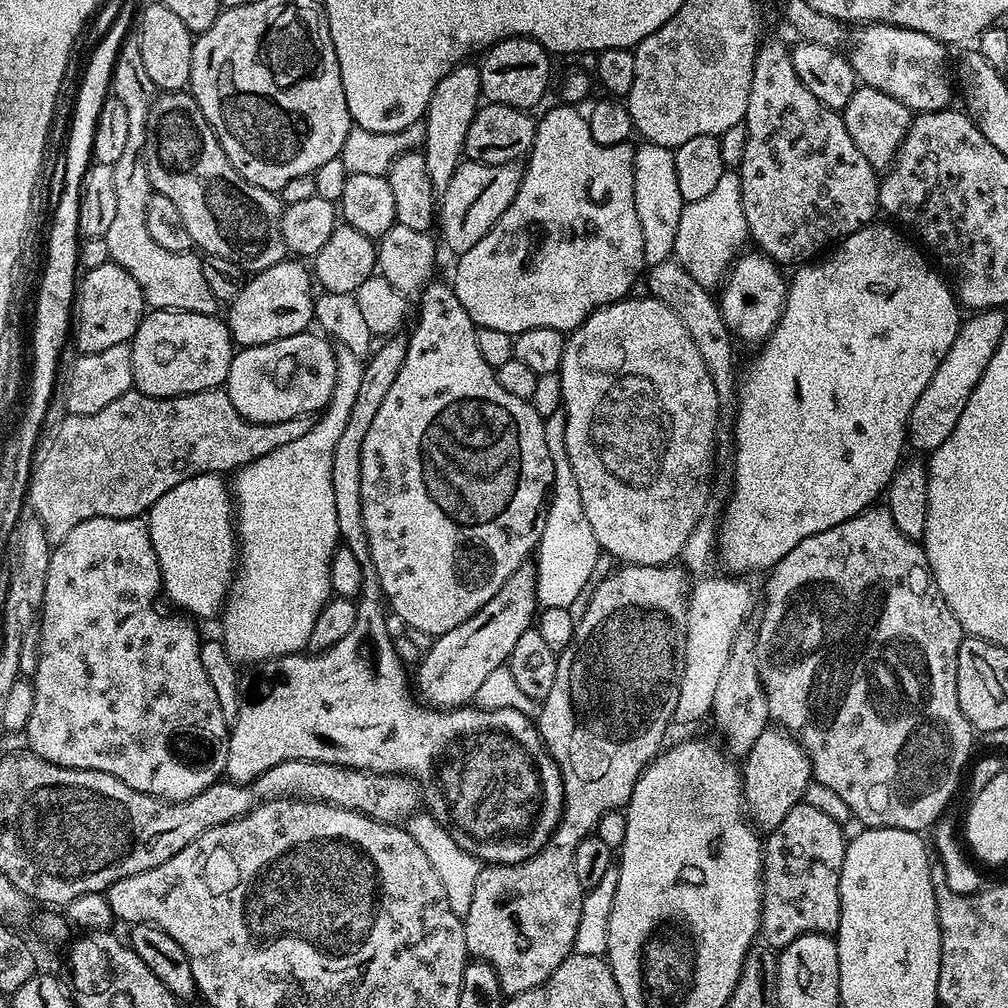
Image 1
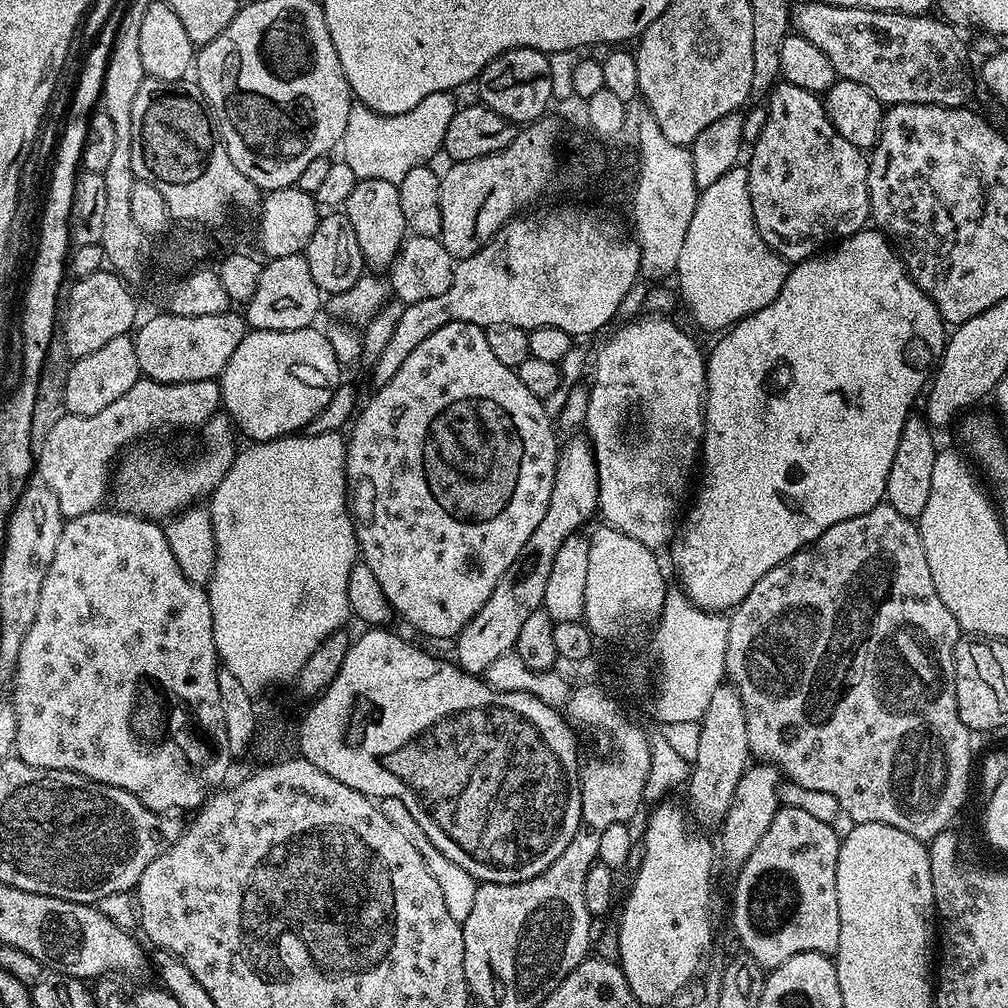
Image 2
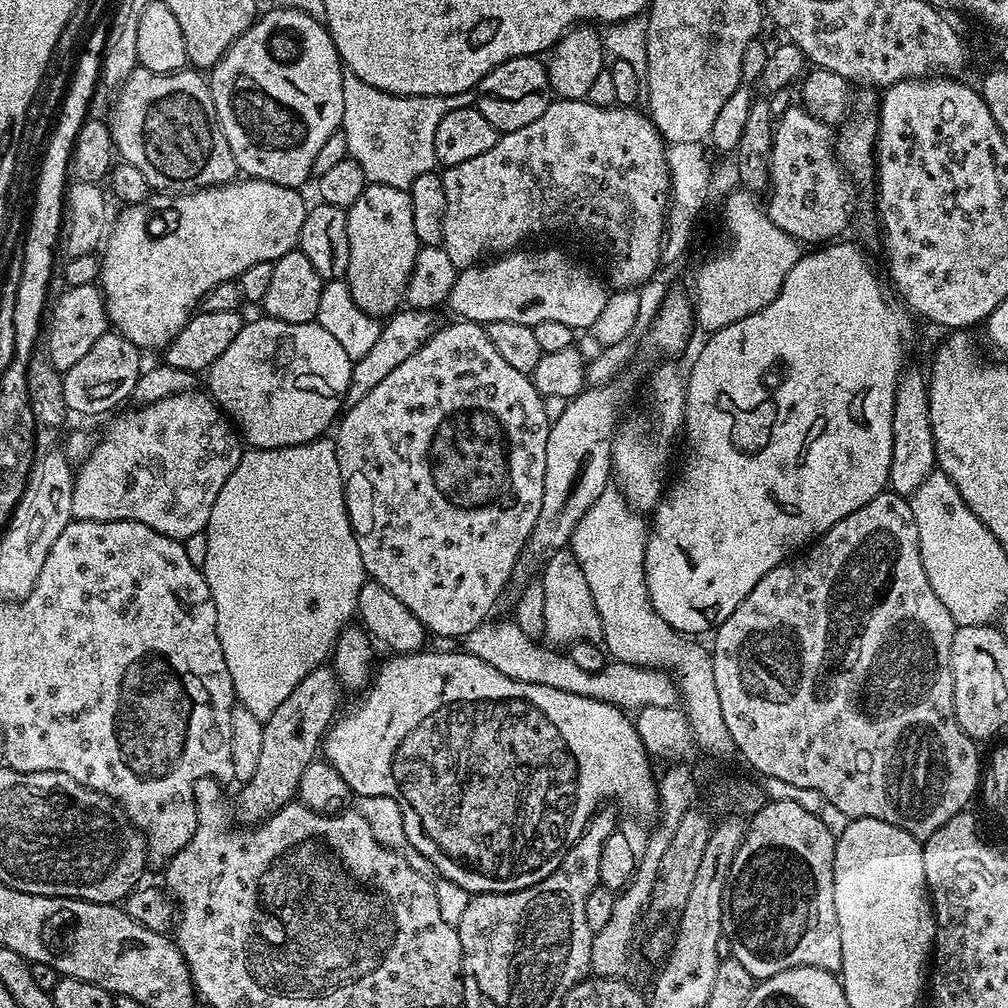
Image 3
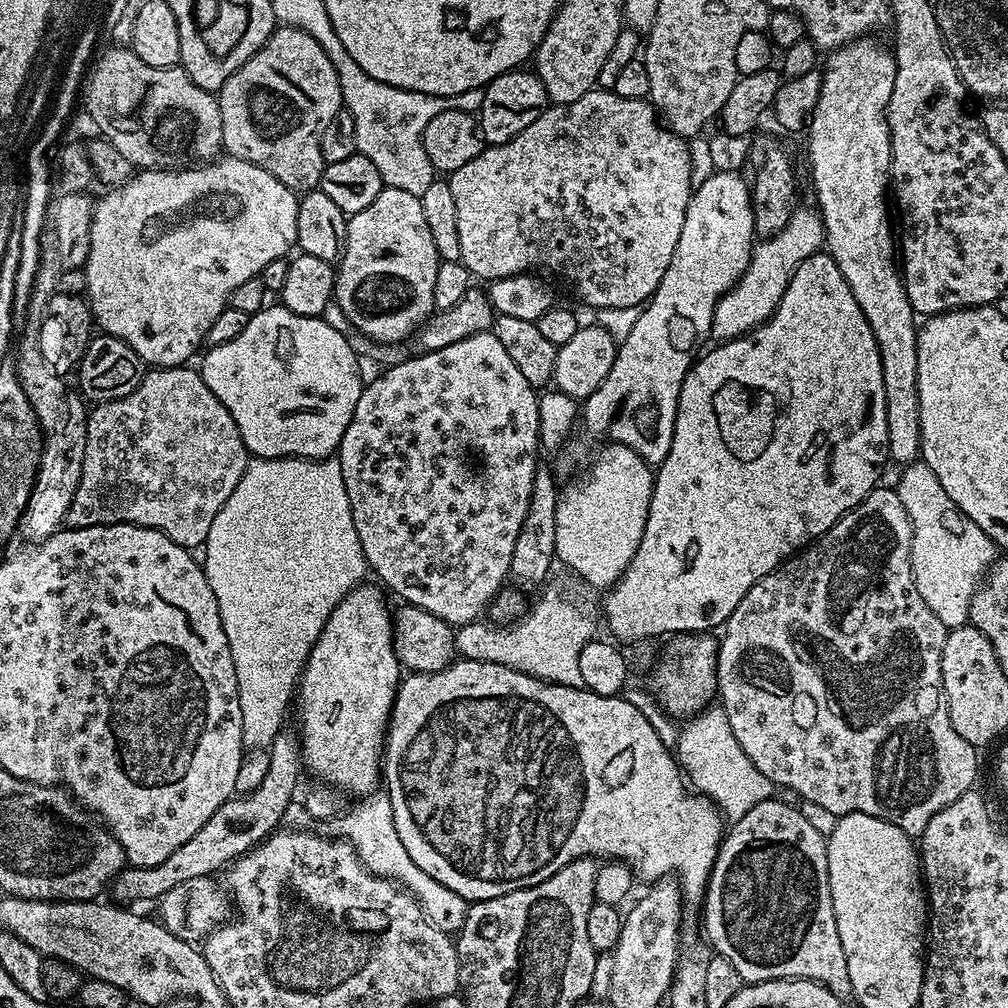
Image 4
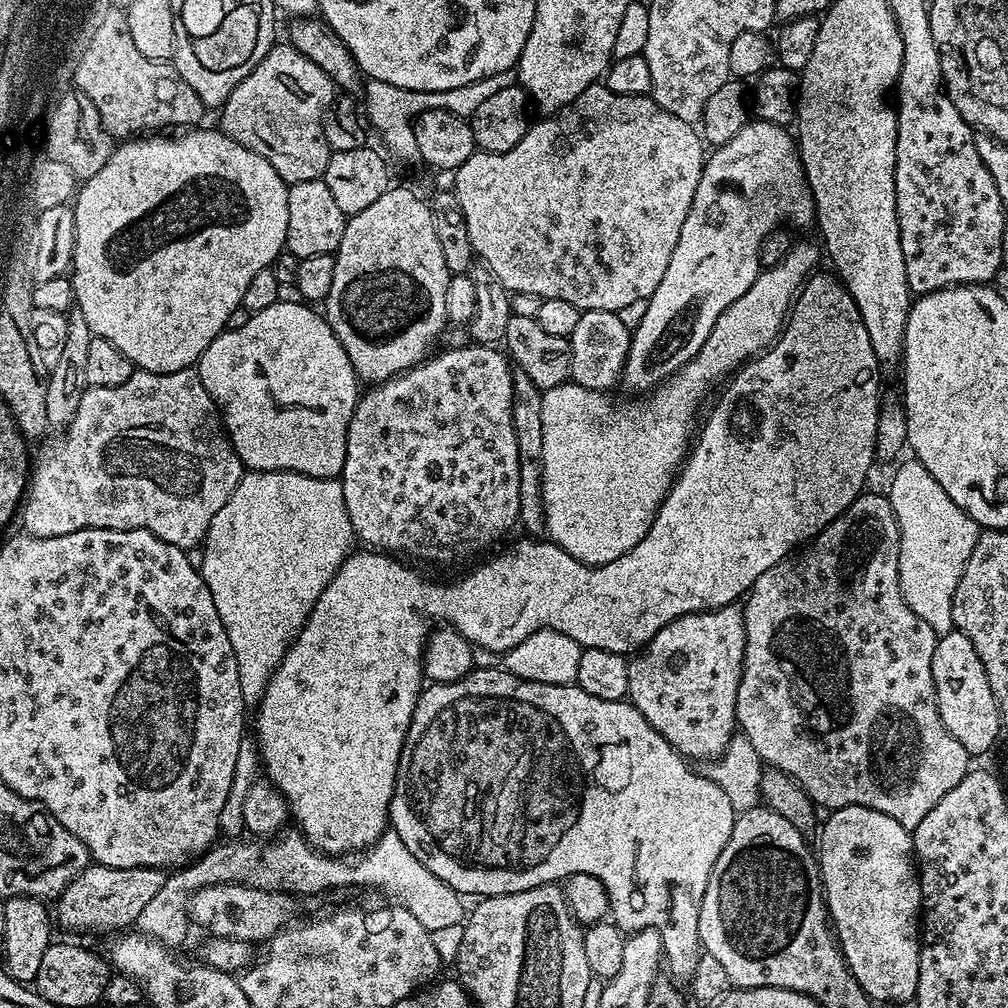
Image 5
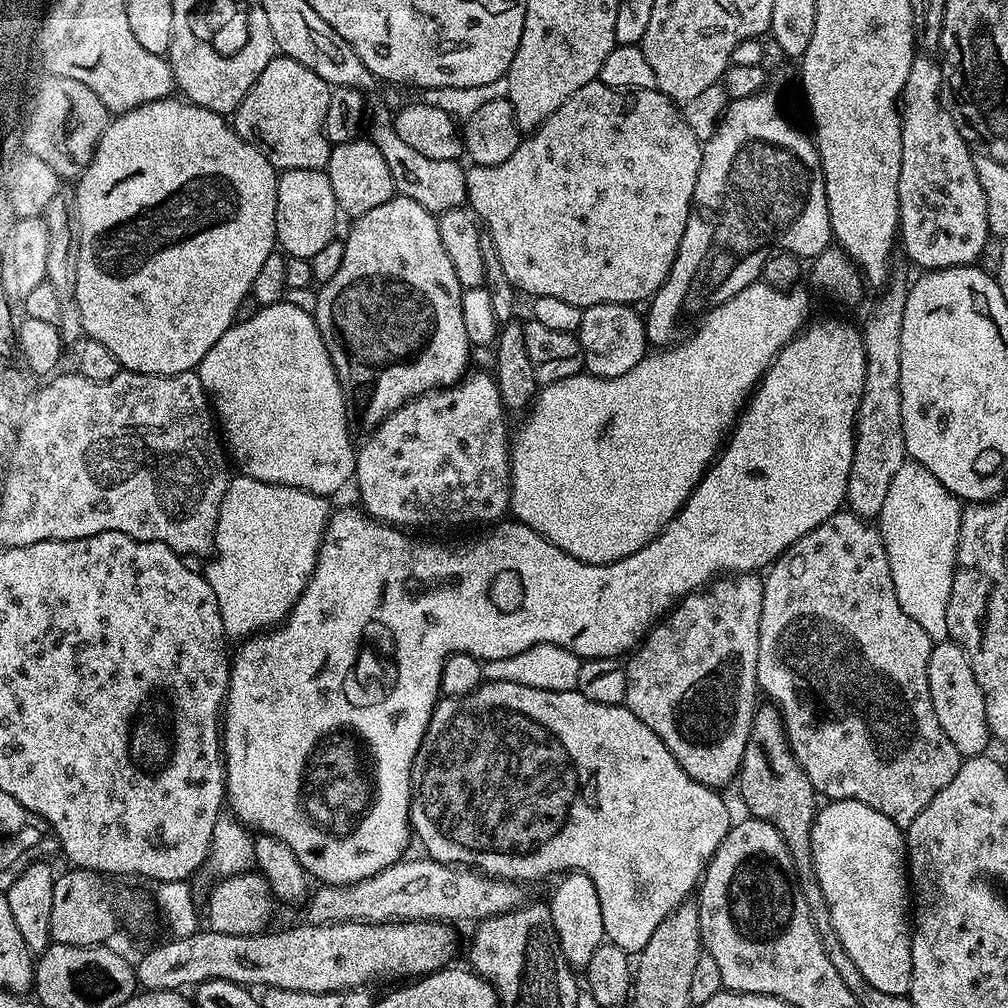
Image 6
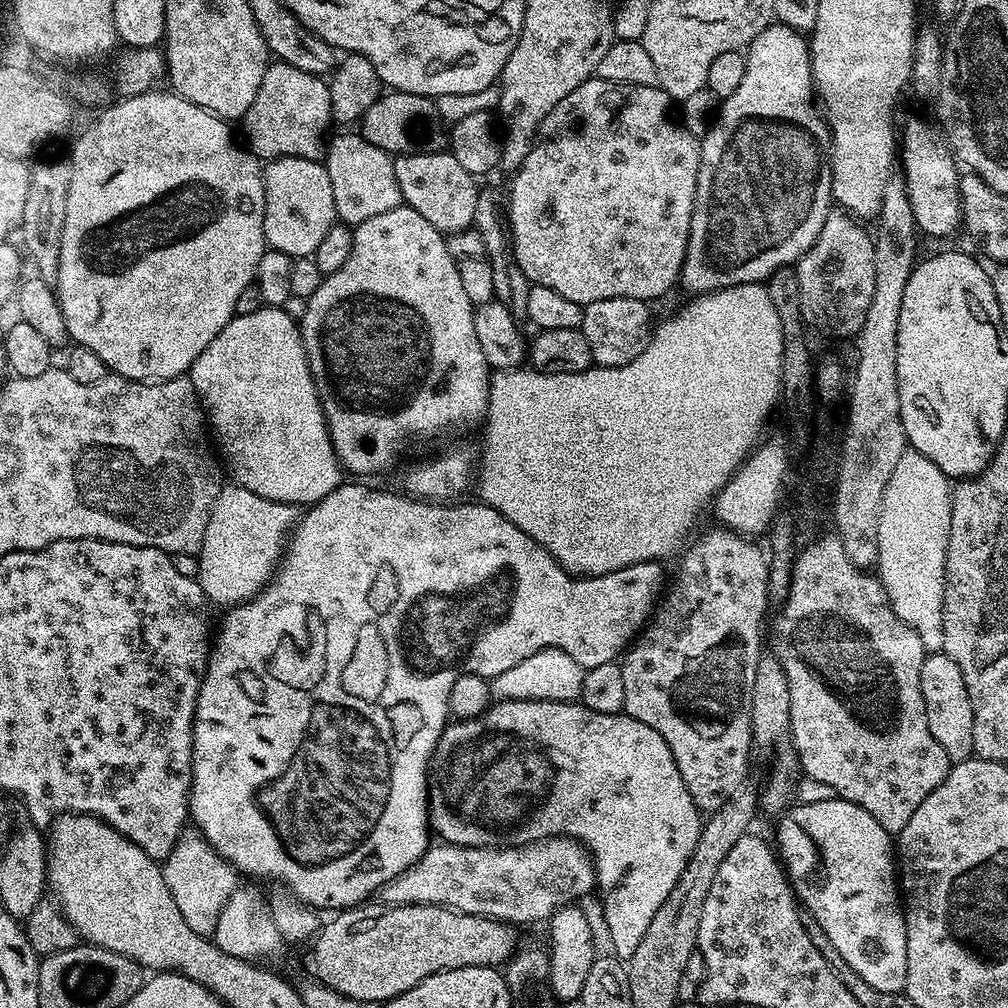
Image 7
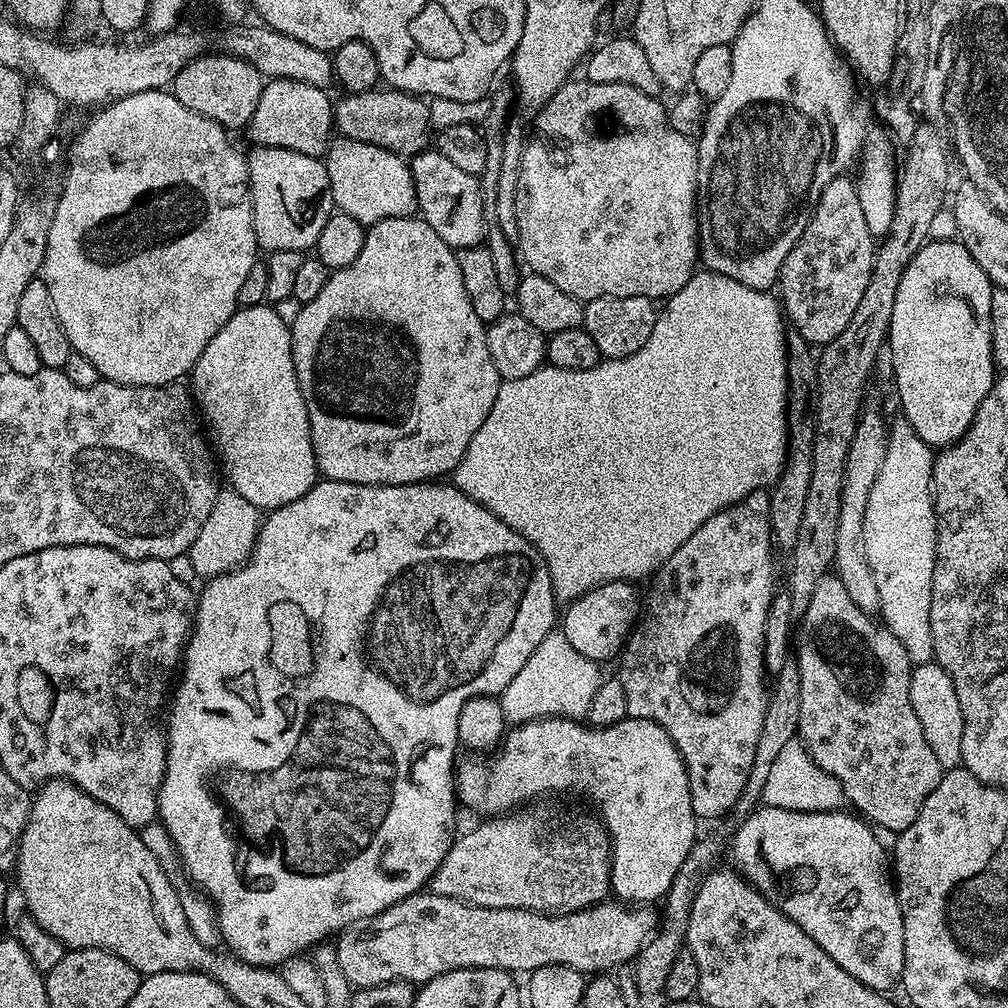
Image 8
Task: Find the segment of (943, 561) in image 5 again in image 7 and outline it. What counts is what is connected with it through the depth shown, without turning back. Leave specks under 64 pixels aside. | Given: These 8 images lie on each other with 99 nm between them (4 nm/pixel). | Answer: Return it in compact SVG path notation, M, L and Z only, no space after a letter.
M905 450L894 465L890 482L886 482L886 494L882 494L876 527L875 567L894 614L898 614L898 618L902 618L902 622L922 638L922 646L928 654L939 652L944 647L942 606L951 509L950 477L938 470L926 454Z

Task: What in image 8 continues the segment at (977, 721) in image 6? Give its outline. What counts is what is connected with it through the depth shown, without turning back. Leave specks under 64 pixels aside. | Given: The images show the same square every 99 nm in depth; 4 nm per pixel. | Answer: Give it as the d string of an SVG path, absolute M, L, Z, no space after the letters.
M933 662L913 667L910 678L910 704L914 706L914 714L918 714L922 734L926 734L926 742L930 745L930 750L934 750L934 758L938 758L941 769L961 767L964 733L962 706L958 702L958 690L954 690L950 674L946 674L940 664Z

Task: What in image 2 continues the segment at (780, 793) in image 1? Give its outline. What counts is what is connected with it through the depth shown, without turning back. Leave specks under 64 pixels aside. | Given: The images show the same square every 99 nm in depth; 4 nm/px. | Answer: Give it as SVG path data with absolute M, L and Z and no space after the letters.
M763 762L753 763L744 771L742 778L738 778L738 790L734 790L734 798L730 802L730 810L726 814L724 823L719 825L720 844L718 840L718 852L726 863L732 867L732 870L739 870L744 865L746 858L750 858L750 854L754 854L754 846L758 846L758 842L762 842L762 834L766 834L766 830L770 830L770 822L774 822L774 814L779 812L782 805L779 802L779 786L782 783L782 773L780 769L775 768L772 764Z

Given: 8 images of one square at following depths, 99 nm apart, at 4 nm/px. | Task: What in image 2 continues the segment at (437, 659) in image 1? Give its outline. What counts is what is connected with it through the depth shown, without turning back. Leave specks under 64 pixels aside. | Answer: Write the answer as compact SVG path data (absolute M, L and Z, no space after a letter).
M569 435L568 441L561 443L556 457L554 470L554 490L550 490L550 506L546 506L546 515L538 522L534 534L526 538L526 546L510 562L506 574L498 578L498 586L494 586L494 594L486 598L482 610L455 637L455 663L466 672L482 674L494 662L494 658L502 658L502 654L513 651L518 634L526 623L526 618L534 614L544 602L546 582L549 581L550 568L554 563L558 550L570 536L575 536L579 529L598 512L596 487L596 459L592 453L591 443L583 435Z

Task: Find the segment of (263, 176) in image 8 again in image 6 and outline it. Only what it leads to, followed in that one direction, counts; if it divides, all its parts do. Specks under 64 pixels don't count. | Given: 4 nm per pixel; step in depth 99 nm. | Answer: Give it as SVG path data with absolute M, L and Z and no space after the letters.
M324 170L281 171L276 182L276 243L285 257L311 260L322 246L334 239L338 209L330 178Z

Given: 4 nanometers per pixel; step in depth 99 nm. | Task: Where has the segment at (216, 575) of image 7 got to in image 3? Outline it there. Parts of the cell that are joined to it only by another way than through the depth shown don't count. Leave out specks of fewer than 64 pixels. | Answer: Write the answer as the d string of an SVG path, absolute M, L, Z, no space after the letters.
M317 438L308 444L295 444L289 448L262 448L248 450L236 463L236 469L226 478L222 490L212 507L206 529L206 558L202 565L210 594L214 598L214 610L218 614L218 642L222 642L222 658L226 658L226 670L230 670L230 682L236 691L239 704L246 706L254 718L261 722L268 720L278 705L292 693L294 686L310 674L310 670L321 667L329 659L346 620L353 619L358 602L358 590L364 585L366 573L362 554L358 550L356 535L348 517L348 507L344 501L344 483L336 457L336 446L331 439Z

